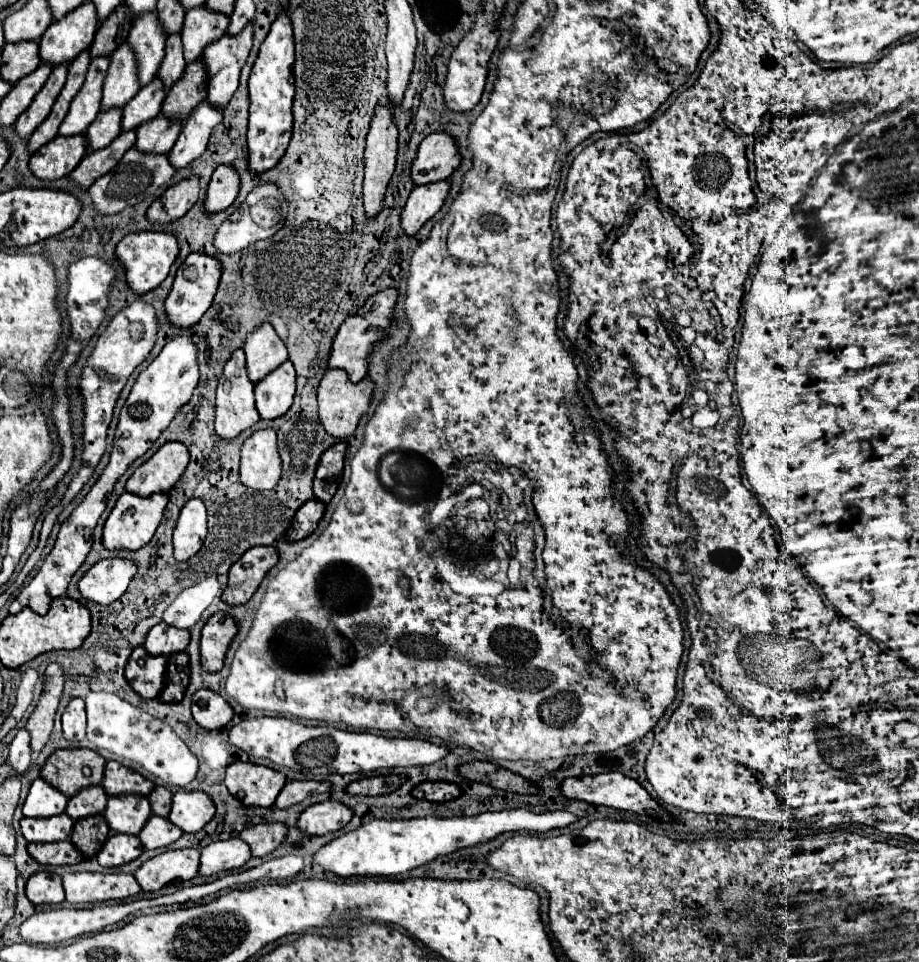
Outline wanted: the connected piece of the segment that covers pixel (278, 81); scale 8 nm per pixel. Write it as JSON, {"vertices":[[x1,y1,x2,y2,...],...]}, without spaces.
{"vertices":[[280,14,260,46,260,54,248,78,250,122,247,128,248,170,254,176,274,168,284,156,292,134,292,98,294,98,294,36,290,18]]}

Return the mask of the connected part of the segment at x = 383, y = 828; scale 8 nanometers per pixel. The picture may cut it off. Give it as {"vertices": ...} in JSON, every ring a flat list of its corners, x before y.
{"vertices":[[500,810,500,812,484,812,478,816,462,816,462,818,412,818,412,820,372,820,362,824,360,828,334,838,318,854,312,856,314,864,324,870,336,874,338,878,354,878,354,876,396,876,408,870,414,870,422,864,432,862,442,854,450,854,458,848,476,846,490,838,496,838,504,832,550,832,556,828,564,828,578,818,570,812,542,812,534,814,530,810]]}

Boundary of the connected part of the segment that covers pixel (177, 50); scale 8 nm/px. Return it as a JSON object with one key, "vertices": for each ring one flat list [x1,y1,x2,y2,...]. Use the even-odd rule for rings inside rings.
{"vertices":[[172,34,166,38,166,56,164,56,156,76,162,80,164,88,168,90,170,86,174,86,174,82,178,82,178,78,182,78,184,68,186,68,186,62,182,58,180,34]]}

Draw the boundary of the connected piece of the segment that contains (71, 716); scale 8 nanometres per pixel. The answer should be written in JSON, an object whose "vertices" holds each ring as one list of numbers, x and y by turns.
{"vertices":[[74,698,66,706,66,710,62,714,62,730,64,730,64,738,70,742,84,738,86,712,84,712,84,700,82,698]]}

